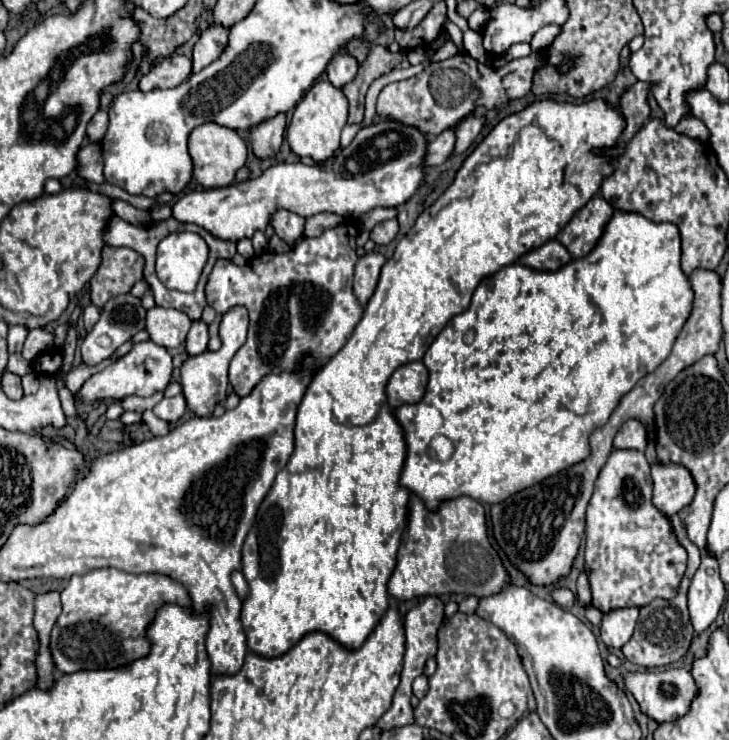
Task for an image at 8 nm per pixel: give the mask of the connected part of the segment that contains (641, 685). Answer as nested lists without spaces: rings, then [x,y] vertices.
[[[670,668],[670,670],[664,670],[664,672],[626,672],[624,684],[634,694],[636,702],[640,704],[640,710],[648,718],[656,720],[658,724],[684,716],[690,708],[694,694],[696,694],[694,678],[684,668]]]

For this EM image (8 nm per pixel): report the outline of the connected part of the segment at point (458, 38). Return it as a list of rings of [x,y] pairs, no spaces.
[[[446,18],[446,22],[444,22],[444,28],[446,28],[446,32],[450,34],[450,40],[454,40],[454,42],[456,42],[458,50],[460,50],[460,52],[464,52],[464,46],[462,46],[462,30],[460,30],[454,22],[450,22],[448,18]]]

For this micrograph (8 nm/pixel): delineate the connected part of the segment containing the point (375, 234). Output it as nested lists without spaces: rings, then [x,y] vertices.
[[[394,218],[394,220],[386,220],[386,222],[376,224],[376,226],[372,228],[370,238],[372,238],[376,244],[388,244],[388,242],[394,240],[396,232],[398,232],[398,220]]]

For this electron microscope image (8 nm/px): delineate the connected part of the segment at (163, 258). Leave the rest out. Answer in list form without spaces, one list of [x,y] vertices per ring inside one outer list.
[[[176,232],[158,244],[156,274],[164,286],[192,292],[208,258],[206,242],[192,232]]]

